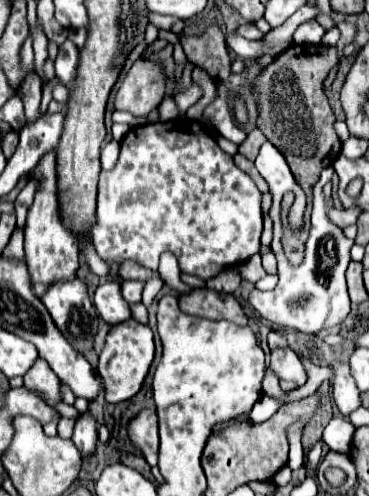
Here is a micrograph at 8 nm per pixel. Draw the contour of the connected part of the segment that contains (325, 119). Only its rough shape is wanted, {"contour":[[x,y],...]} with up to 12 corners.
{"contour":[[332,46],[288,48],[262,72],[258,128],[306,192],[340,154],[324,80]]}

